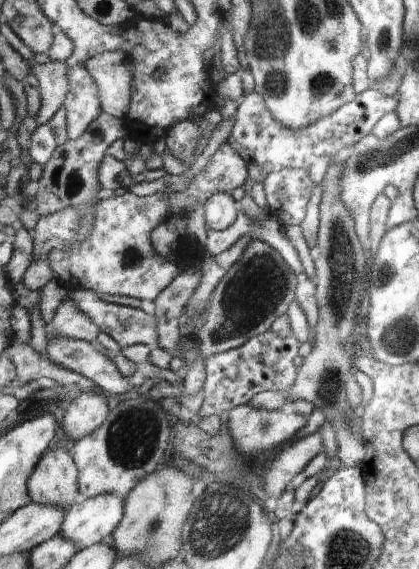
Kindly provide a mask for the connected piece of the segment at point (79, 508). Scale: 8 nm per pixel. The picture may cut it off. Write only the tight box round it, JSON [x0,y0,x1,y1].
[62,494,126,550]

